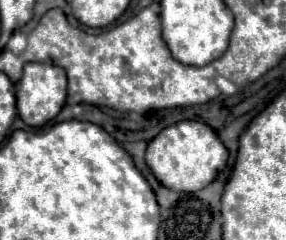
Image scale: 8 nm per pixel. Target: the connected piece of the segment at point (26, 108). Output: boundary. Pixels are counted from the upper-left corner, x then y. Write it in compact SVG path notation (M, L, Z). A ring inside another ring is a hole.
M32 62L24 66L24 76L16 84L16 100L18 100L18 114L28 126L44 126L52 118L58 116L66 102L66 72L64 68L52 62Z

